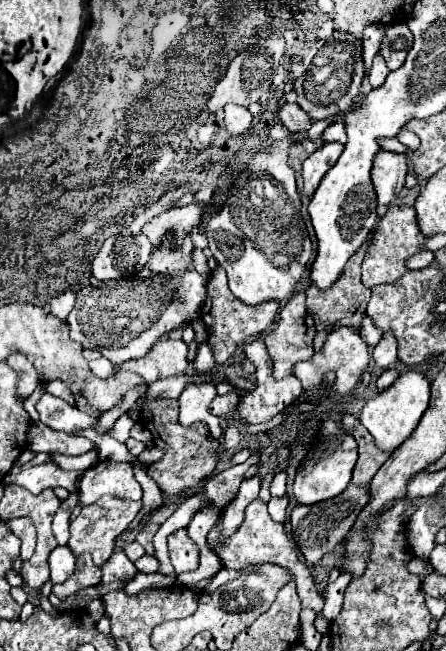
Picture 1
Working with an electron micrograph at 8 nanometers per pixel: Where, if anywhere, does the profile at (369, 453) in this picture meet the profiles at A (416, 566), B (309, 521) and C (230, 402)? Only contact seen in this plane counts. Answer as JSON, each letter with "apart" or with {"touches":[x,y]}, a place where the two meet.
{"A":"apart","B":{"touches":[359,486]},"C":"apart"}

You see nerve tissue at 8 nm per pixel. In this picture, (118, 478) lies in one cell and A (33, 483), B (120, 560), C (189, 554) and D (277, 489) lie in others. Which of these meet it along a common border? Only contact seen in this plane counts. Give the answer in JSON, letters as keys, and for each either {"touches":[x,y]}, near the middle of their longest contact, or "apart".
{"A":{"touches":[79,481]},"B":"apart","C":"apart","D":"apart"}

